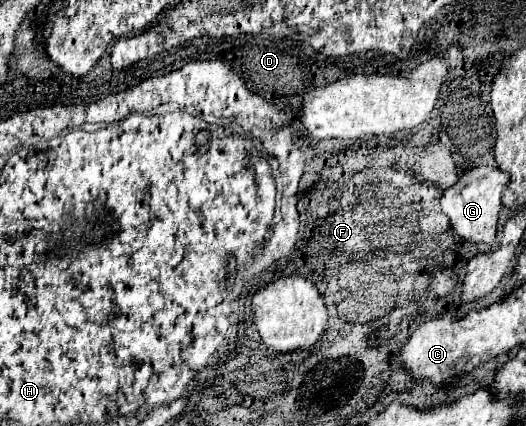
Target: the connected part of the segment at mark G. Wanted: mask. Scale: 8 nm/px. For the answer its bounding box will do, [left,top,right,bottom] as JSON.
[441,160,509,244]

